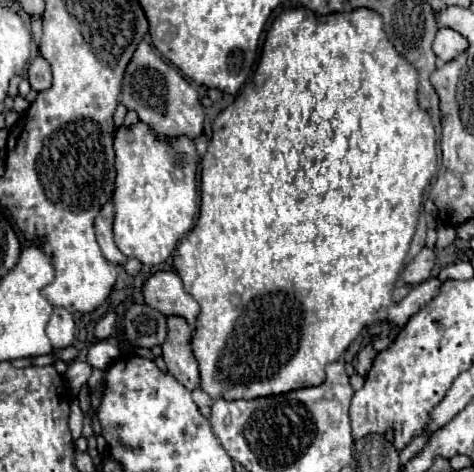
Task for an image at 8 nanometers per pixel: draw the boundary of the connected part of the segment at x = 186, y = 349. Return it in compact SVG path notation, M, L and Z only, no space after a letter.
M168 316L168 338L162 344L162 358L168 366L168 372L188 390L194 390L200 386L200 374L190 340L192 330L188 322L180 316Z

